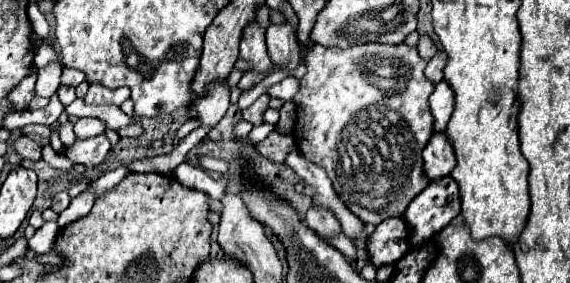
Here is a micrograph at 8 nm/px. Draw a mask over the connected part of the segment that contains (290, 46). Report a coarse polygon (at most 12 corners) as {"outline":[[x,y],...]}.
{"outline":[[289,21],[267,27],[271,61],[283,69],[301,63],[295,27]]}

